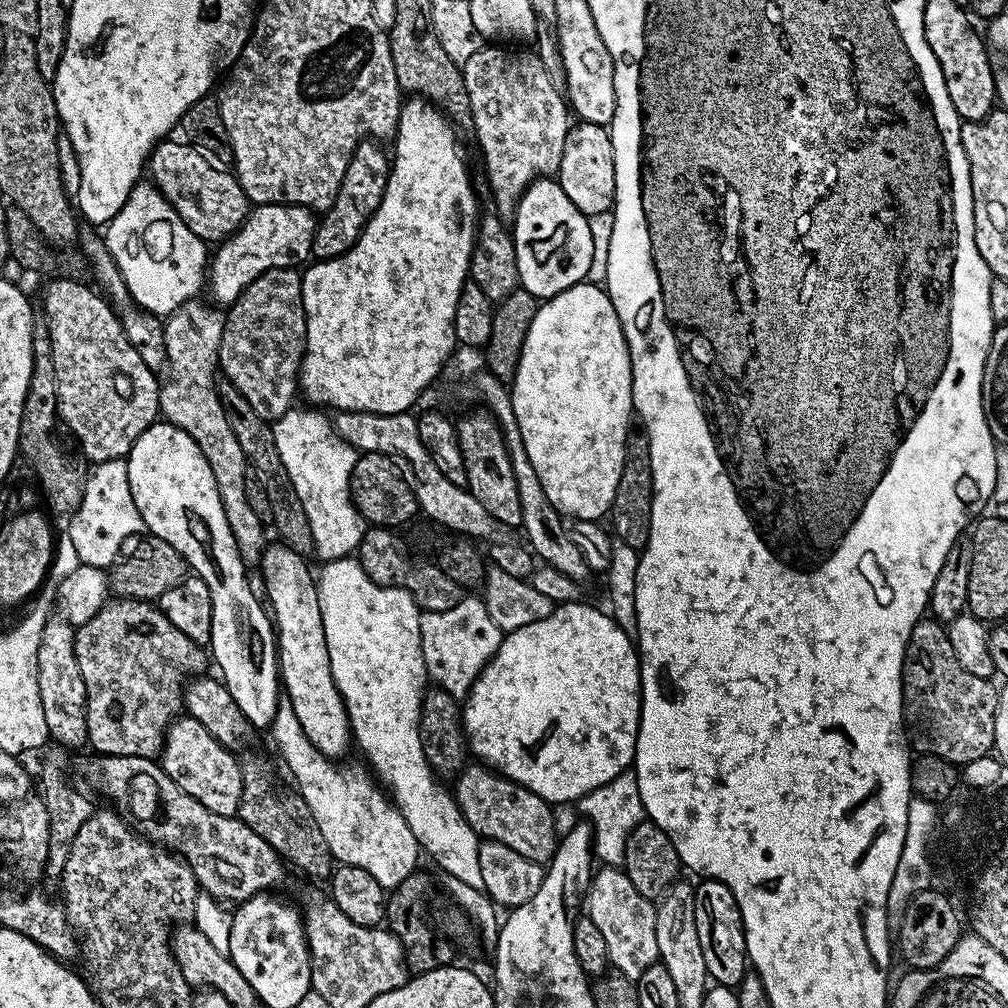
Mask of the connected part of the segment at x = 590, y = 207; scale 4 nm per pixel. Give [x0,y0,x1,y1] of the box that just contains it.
[558,122,616,216]

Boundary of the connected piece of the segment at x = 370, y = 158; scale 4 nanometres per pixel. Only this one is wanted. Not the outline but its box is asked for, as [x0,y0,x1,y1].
[312,138,390,260]

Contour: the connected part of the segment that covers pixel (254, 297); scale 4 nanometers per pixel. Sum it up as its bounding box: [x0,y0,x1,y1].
[218,268,306,422]

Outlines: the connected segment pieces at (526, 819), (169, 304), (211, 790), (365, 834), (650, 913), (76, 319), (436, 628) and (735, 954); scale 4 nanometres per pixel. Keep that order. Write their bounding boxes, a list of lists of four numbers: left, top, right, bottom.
[[455,762,558,865],[106,183,210,318],[158,714,242,816],[270,702,422,890],[590,866,658,982],[44,278,161,465],[420,595,502,702],[694,878,750,989]]

